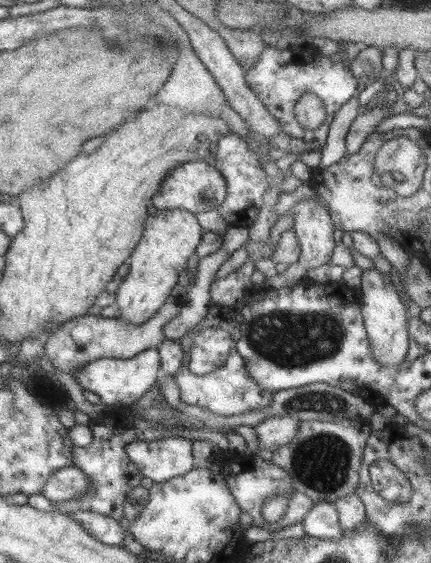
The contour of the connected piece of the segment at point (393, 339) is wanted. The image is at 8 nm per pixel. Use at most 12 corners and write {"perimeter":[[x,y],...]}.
{"perimeter":[[362,273],[361,313],[380,365],[407,359],[409,313],[389,275]]}

